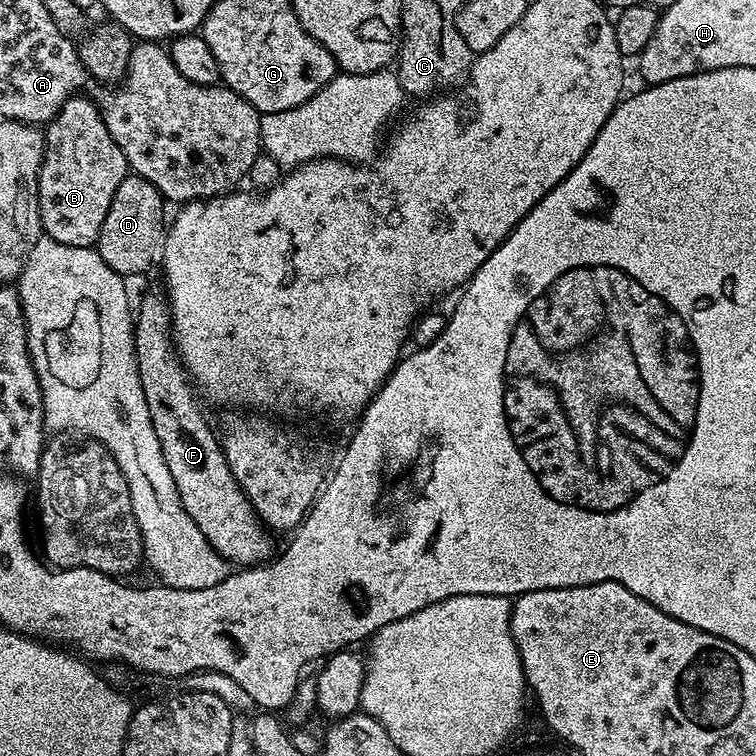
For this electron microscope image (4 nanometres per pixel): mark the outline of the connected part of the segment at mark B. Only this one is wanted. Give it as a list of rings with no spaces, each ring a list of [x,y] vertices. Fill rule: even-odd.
[[[77,94],[71,97],[62,107],[60,112],[53,120],[48,121],[46,125],[46,135],[44,137],[44,161],[40,167],[40,226],[43,235],[49,236],[54,242],[62,242],[66,246],[82,246],[83,248],[93,247],[96,239],[100,237],[100,227],[102,222],[106,222],[106,210],[110,210],[110,202],[114,198],[114,190],[118,190],[118,186],[129,175],[130,169],[126,158],[122,154],[122,150],[118,150],[118,142],[114,142],[114,138],[110,138],[110,130],[106,130],[106,122],[102,118],[99,108],[96,107],[95,99],[89,98],[87,95]]]

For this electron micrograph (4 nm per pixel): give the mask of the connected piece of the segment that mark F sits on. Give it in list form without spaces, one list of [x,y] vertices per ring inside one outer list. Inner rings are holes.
[[[161,296],[141,298],[140,309],[137,307],[134,312],[132,337],[136,347],[138,374],[146,394],[150,422],[154,426],[154,434],[158,434],[158,446],[162,446],[162,458],[166,458],[166,466],[170,466],[170,478],[174,478],[174,486],[186,514],[194,518],[194,526],[202,530],[209,546],[229,565],[263,564],[274,556],[273,533],[265,528],[260,515],[228,468],[221,441],[217,433],[216,436],[212,433],[200,409],[201,401],[172,342],[172,310],[169,301]]]

